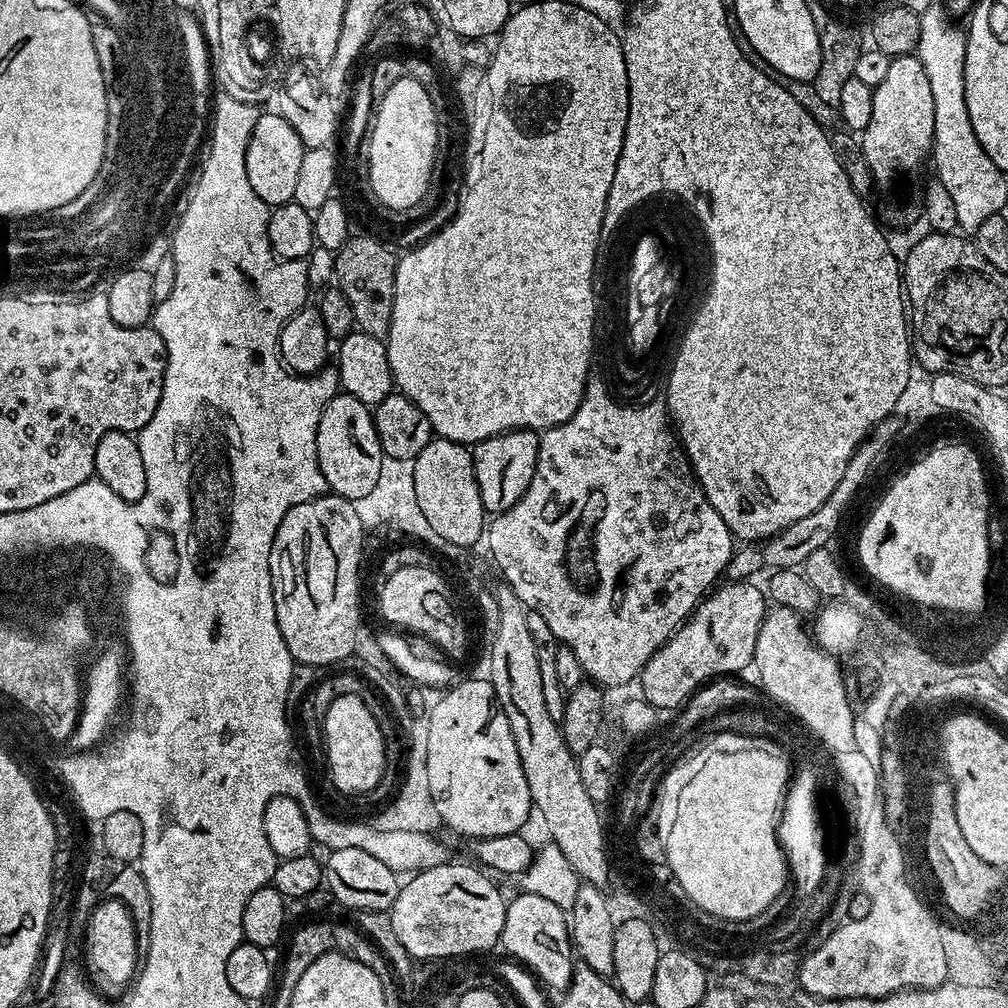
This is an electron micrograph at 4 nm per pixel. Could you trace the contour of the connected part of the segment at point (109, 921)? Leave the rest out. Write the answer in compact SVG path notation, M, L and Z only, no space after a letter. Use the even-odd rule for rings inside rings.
M101 899L92 911L92 916L88 919L88 930L82 937L82 960L86 965L86 976L97 992L108 998L120 998L125 995L126 989L133 983L138 972L136 943L136 924L128 913L128 907L121 900Z

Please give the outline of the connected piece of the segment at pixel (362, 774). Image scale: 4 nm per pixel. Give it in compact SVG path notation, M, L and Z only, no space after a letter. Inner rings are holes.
M349 694L334 698L326 710L324 719L324 750L328 768L332 771L332 784L340 792L349 792L356 796L359 792L372 792L380 784L380 779L384 776L384 763L388 756L384 753L384 732L380 729L380 724L376 721L374 713L368 709L368 704L357 694Z

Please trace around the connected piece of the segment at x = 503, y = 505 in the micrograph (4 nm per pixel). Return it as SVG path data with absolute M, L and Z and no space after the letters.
M518 428L515 432L499 432L497 436L481 440L475 445L476 481L485 513L495 514L510 510L510 506L514 506L514 502L518 502L518 498L526 494L530 478L534 478L539 449L539 435L526 428Z

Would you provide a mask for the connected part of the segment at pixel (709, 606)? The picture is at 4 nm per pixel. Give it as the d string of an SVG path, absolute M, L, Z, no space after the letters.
M724 582L713 587L708 595L696 605L691 616L677 628L675 634L646 662L646 666L638 677L638 685L640 684L641 690L644 691L641 692L643 699L653 704L655 708L676 710L705 682L713 678L724 678L729 674L738 674L755 658L755 642L758 639L759 628L763 624L765 613L765 593L761 589L759 592L752 582Z

